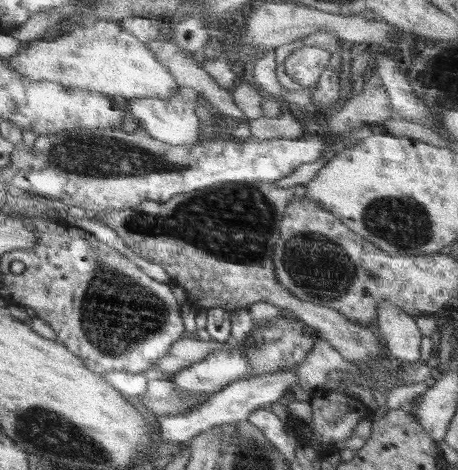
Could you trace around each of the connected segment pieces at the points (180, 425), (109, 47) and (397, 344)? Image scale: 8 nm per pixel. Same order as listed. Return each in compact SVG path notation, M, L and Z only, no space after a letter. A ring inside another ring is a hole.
M279 370L270 374L263 374L228 384L222 391L214 393L202 404L196 405L190 410L177 415L159 415L157 439L160 444L178 444L191 440L215 425L224 426L237 421L242 421L250 416L253 410L270 406L271 403L283 397L285 390L292 385L299 384L299 376L296 370Z
M98 20L90 28L80 26L77 29L58 38L26 43L30 46L8 57L9 68L30 80L46 80L124 99L166 98L183 88L146 44L124 30L120 22ZM80 44L94 44L100 48L80 48Z
M384 301L377 306L376 324L379 326L380 339L388 348L387 351L405 364L420 358L422 334L414 319L398 305Z

